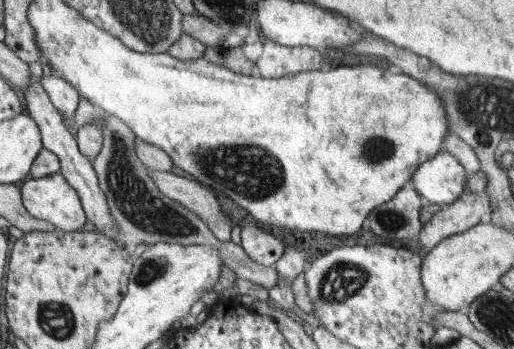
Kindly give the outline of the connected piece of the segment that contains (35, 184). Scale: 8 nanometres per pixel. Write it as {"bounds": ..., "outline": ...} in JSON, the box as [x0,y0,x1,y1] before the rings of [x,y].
{"bounds":[20,171,88,233],"outline":[[[58,171],[41,178],[31,178],[20,188],[22,203],[32,217],[52,223],[57,230],[64,233],[79,232],[88,221],[77,191],[64,179]]]}

